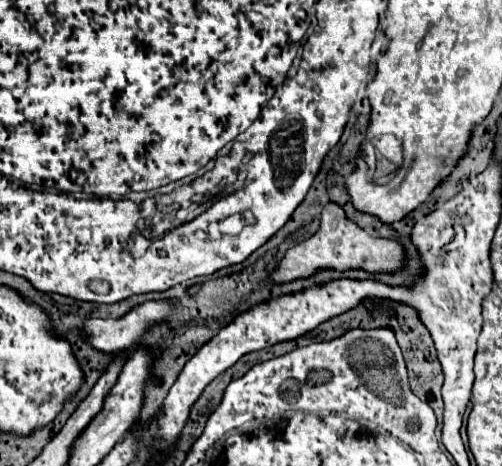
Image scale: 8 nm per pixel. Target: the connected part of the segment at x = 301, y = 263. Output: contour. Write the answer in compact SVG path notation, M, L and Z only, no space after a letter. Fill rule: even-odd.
M328 202L322 212L320 230L312 238L292 246L286 252L286 256L274 270L272 280L288 282L294 278L304 278L304 276L310 276L312 272L316 272L318 268L336 268L336 270L366 268L368 272L382 272L382 270L396 270L400 266L400 262L402 262L402 246L400 244L366 234L364 230L360 230L354 222L350 222L346 218L342 206L338 206L336 202Z

